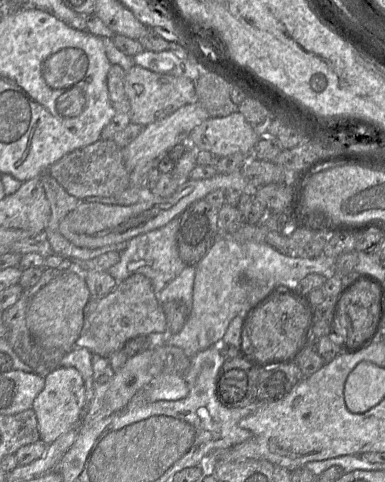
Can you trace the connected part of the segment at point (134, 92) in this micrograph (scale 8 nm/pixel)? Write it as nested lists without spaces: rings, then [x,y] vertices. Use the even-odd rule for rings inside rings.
[[[134,65],[126,72],[124,89],[131,105],[130,121],[144,126],[169,116],[196,99],[194,81],[182,76],[154,72],[139,65]]]

